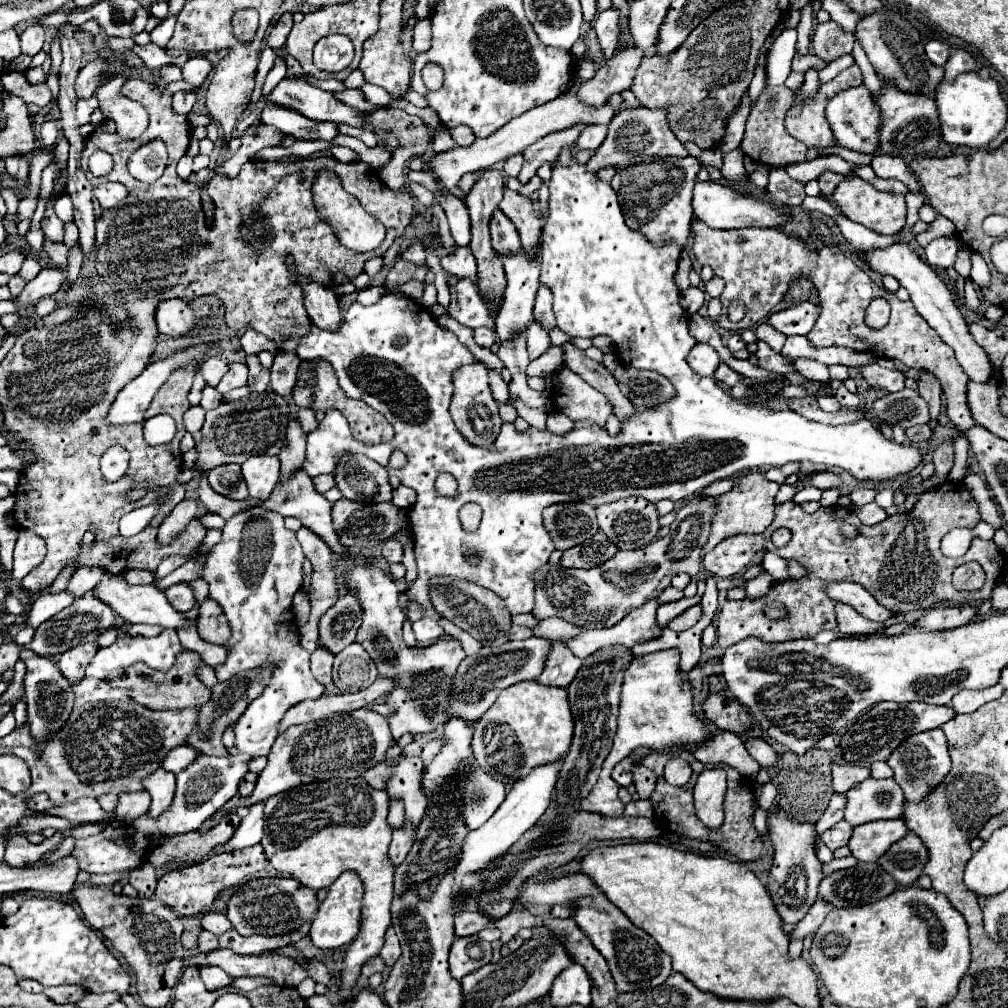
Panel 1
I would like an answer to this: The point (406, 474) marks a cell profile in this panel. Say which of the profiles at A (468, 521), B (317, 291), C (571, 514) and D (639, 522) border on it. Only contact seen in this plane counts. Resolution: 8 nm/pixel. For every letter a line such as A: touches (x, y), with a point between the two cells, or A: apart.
A: touches (459, 516)
B: touches (329, 330)
C: touches (544, 525)
D: touches (628, 497)

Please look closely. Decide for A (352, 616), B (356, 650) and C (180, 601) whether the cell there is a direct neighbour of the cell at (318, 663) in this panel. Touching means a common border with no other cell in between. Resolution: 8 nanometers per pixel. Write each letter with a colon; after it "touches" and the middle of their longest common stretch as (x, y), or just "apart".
A: touches (326, 648)
B: touches (332, 667)
C: apart

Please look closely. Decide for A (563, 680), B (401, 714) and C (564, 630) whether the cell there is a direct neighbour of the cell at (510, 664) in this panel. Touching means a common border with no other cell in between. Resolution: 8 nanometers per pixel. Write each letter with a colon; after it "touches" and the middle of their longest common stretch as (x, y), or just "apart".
A: touches (544, 661)
B: touches (452, 685)
C: touches (542, 637)

